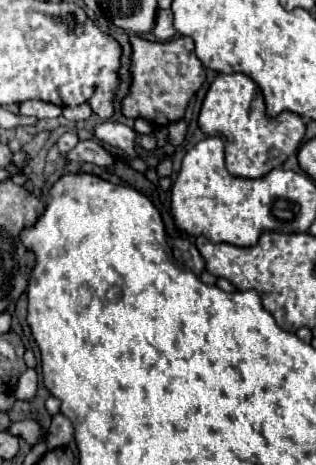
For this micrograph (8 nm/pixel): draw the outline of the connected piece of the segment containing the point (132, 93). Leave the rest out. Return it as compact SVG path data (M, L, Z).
M131 34L129 40L133 46L133 86L123 100L123 114L127 118L145 118L155 128L183 118L189 100L205 82L205 68L195 56L195 42L187 36L167 42L151 42L137 34Z

